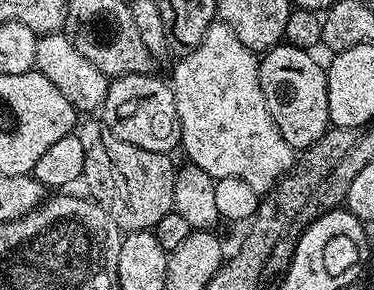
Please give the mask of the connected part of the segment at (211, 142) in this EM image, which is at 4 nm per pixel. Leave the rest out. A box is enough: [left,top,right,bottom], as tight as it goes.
[170,23,297,195]

